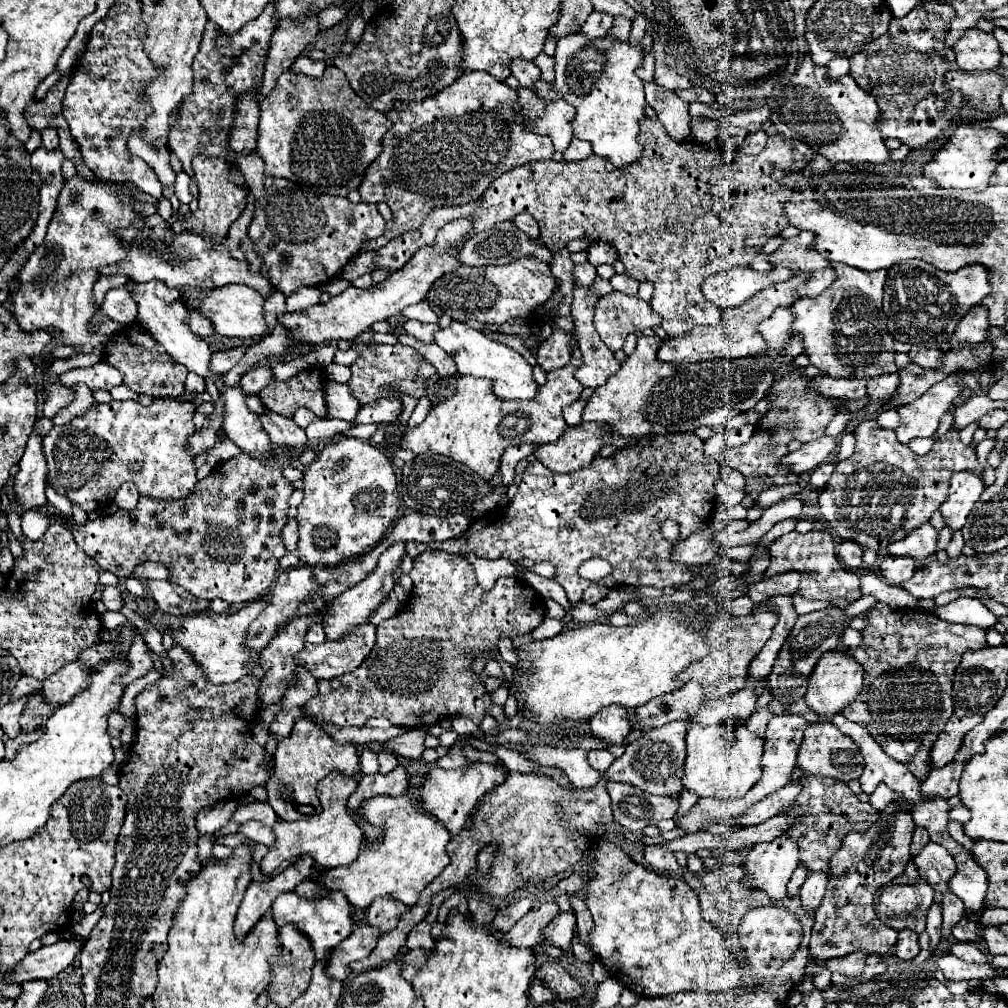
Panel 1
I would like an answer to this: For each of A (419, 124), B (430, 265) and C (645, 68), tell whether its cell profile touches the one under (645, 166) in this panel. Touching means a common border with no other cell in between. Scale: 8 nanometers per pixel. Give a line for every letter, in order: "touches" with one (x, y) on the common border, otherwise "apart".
A: touches (456, 205)
B: touches (435, 236)
C: apart

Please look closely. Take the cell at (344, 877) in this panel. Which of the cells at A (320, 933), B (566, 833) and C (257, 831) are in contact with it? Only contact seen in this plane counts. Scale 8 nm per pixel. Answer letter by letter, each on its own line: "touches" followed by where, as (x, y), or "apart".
A: touches (344, 896)
B: touches (439, 873)
C: apart

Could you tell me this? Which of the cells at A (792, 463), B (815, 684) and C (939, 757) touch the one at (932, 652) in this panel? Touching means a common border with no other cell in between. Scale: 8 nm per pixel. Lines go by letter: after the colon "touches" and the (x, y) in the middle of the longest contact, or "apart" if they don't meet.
A: apart
B: touches (862, 681)
C: touches (937, 740)

